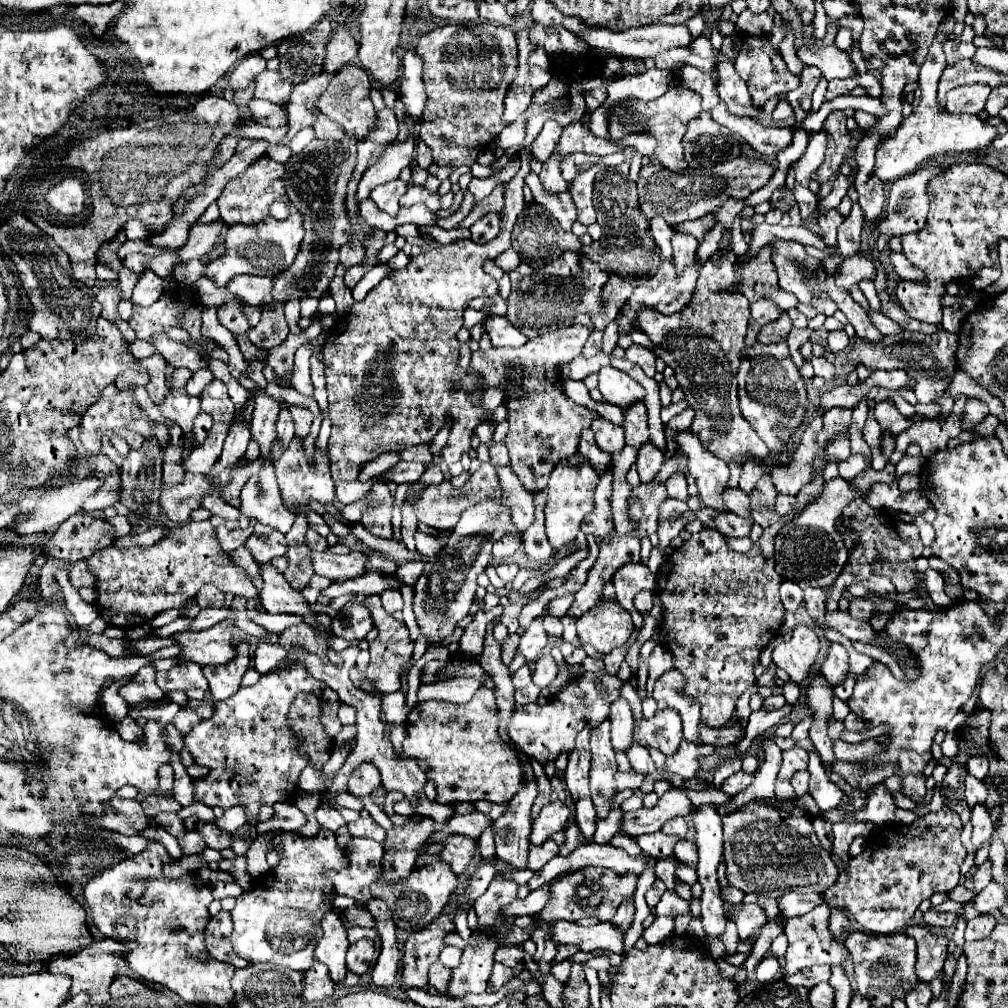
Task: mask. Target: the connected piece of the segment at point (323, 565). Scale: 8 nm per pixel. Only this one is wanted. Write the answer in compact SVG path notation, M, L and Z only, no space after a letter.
M312 552L312 564L314 572L320 576L326 576L330 580L348 580L366 574L366 560L368 554L364 552L350 552L350 554L332 554L326 552Z

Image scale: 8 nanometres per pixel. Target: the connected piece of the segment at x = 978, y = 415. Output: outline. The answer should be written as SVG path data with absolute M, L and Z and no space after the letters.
M968 400L968 404L966 404L966 416L964 416L964 420L962 420L962 428L964 428L964 430L972 428L972 426L978 424L986 414L988 414L988 410L984 410L984 406L980 406L980 402Z

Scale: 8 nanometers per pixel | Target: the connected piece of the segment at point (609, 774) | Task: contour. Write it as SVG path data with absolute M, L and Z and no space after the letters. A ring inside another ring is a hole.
M602 722L590 734L592 746L592 770L590 770L590 790L592 800L600 818L606 818L612 810L612 800L616 796L614 774L618 772L618 764L614 758L614 750L610 746L610 722Z

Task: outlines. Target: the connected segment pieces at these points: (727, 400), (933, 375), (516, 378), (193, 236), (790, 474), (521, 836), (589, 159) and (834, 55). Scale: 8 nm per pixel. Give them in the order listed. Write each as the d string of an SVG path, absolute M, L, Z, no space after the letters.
M730 252L724 258L714 254L712 266L702 270L690 306L672 316L662 316L656 310L642 310L640 330L654 342L656 356L662 358L666 366L674 368L688 404L696 410L690 432L700 438L702 446L716 458L744 464L748 460L768 458L770 450L748 422L744 422L738 408L736 370L740 364L740 352L744 350L750 302L736 292L738 276L734 272L734 260L736 256Z
M938 330L934 334L912 334L912 332L902 332L898 336L884 336L884 342L880 346L872 346L872 342L860 342L856 338L852 352L850 352L850 362L852 366L858 366L864 362L870 370L906 370L912 380L916 380L916 392L920 394L918 400L928 404L940 398L956 370L956 334Z
M582 324L560 328L536 338L530 338L522 347L515 348L518 356L506 361L506 354L512 348L488 348L476 350L470 360L470 368L478 372L480 384L486 388L500 388L504 394L504 406L508 410L508 434L504 438L508 448L510 466L526 490L538 492L546 488L548 476L560 458L574 454L578 450L580 432L590 428L592 420L598 418L596 412L572 402L562 388L560 368L568 364L576 354L582 352L590 330Z
M214 220L210 224L194 224L194 230L190 230L186 246L180 250L180 260L182 262L188 262L192 258L204 260L218 242L220 234L222 234L222 220Z
M822 416L812 419L804 427L791 463L772 472L772 480L780 494L798 494L814 478L814 460L817 456L822 456L823 467L840 462L838 458L828 456L826 448L816 443L815 436L822 426Z
M528 782L524 794L512 798L510 812L494 822L496 838L496 856L512 866L512 870L524 870L528 866L528 848L530 848L530 806L538 796L538 788Z
M566 154L560 158L560 170L562 170L562 178L568 182L568 190L574 182L574 178L582 172L582 170L588 170L592 168L594 164L600 162L600 156L594 156L594 154Z
M830 22L826 40L822 40L820 44L814 44L814 46L800 46L796 50L796 56L802 60L802 64L816 66L824 74L826 80L850 78L854 72L854 64L852 64L850 56L834 44L834 36L836 36L838 28L840 28L838 22Z

